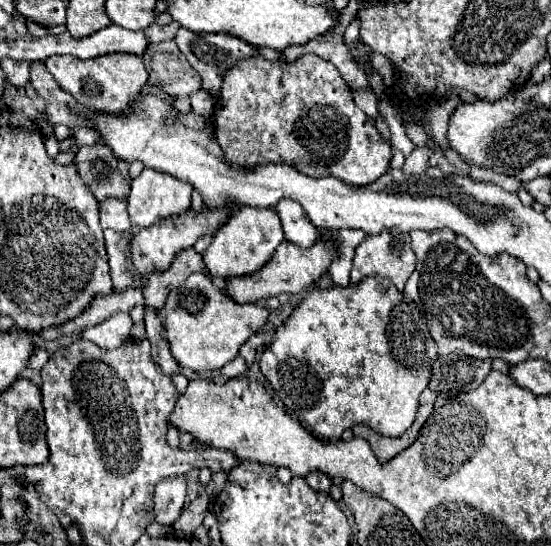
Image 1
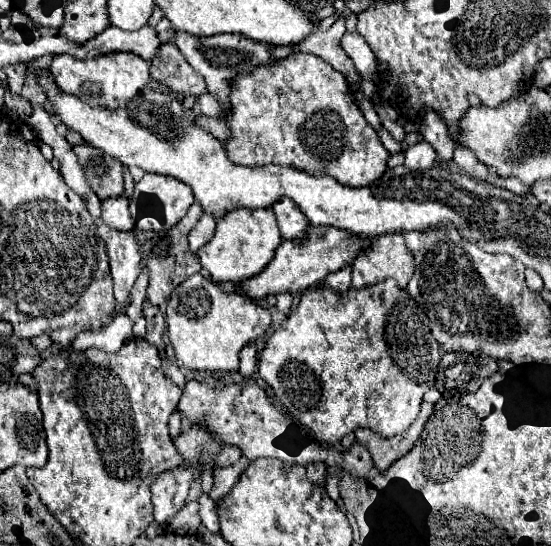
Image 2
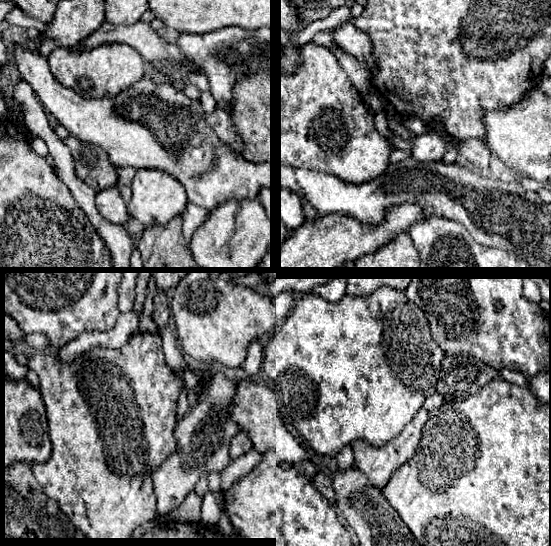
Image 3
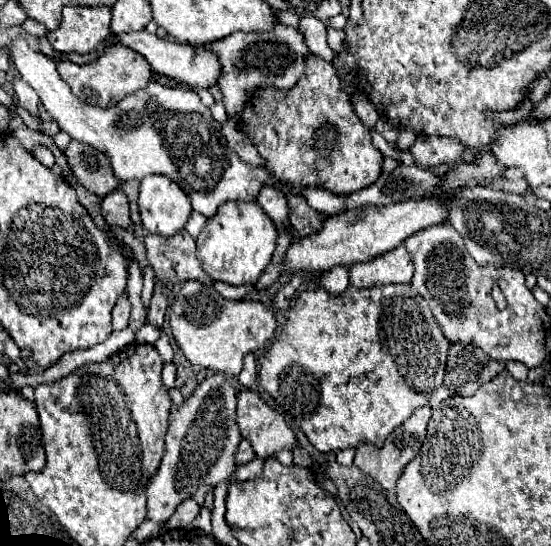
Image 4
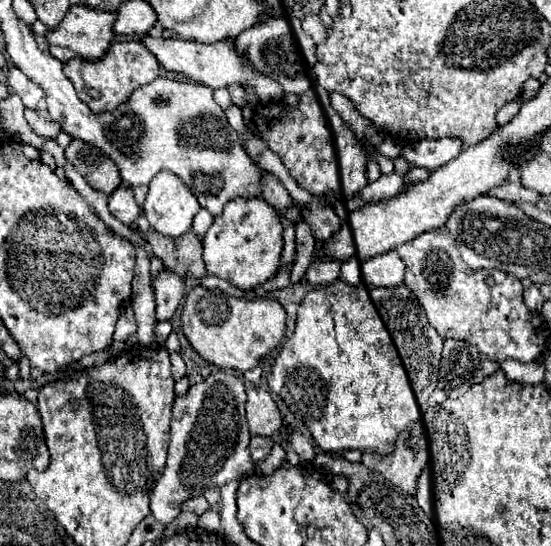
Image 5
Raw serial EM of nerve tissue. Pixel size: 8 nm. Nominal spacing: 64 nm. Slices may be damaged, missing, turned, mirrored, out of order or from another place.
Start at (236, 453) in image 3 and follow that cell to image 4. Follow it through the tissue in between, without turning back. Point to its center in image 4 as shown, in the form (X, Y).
(245, 454)

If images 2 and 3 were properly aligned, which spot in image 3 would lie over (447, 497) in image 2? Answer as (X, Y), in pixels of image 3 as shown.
(444, 503)

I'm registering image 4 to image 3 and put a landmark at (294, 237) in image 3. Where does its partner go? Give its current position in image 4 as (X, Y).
(289, 243)

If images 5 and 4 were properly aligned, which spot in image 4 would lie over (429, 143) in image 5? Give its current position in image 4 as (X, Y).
(440, 140)

